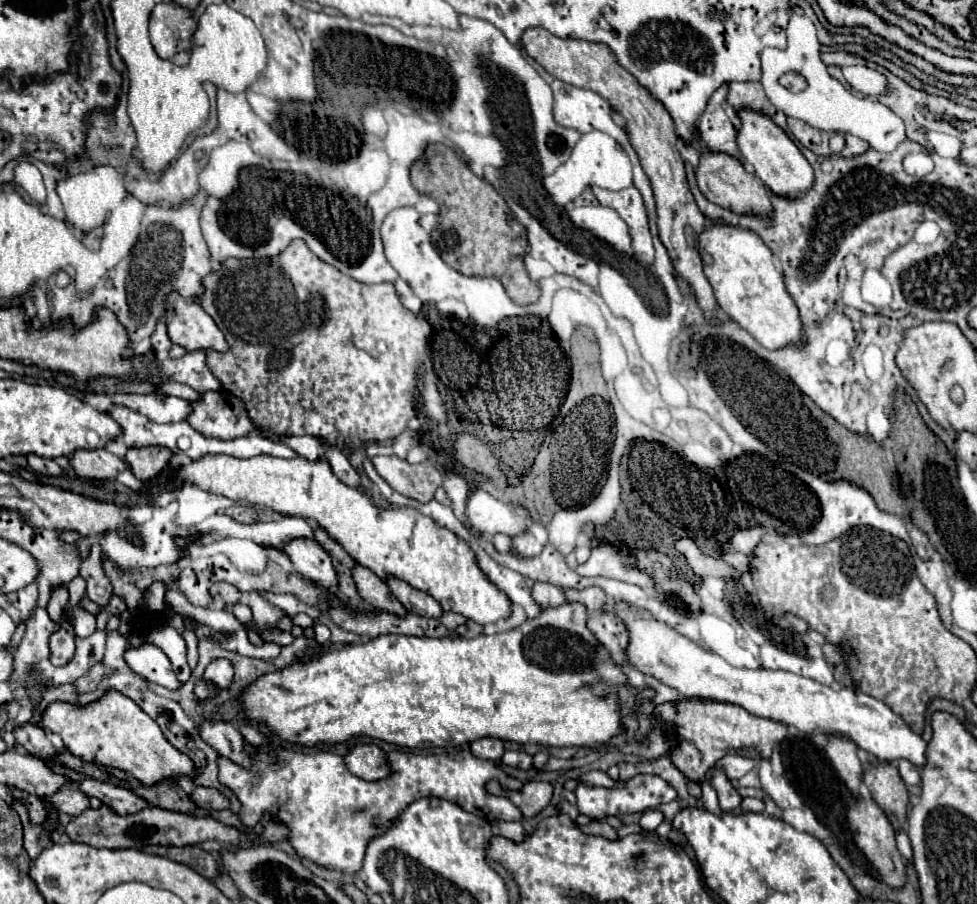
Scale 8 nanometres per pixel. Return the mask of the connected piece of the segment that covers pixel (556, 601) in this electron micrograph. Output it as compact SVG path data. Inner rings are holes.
M536 581L532 585L532 597L534 601L540 605L540 607L558 607L562 603L566 603L566 597L564 593L552 585L552 583L542 583L542 581Z

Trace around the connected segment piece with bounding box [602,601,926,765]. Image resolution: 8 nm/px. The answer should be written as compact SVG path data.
M604 603L604 613L620 617L630 633L626 647L626 657L632 667L638 671L656 677L668 687L680 691L684 697L724 701L740 705L750 715L766 717L778 723L786 723L802 733L824 733L824 735L846 735L860 749L880 761L900 761L908 759L914 765L924 765L926 741L912 733L908 725L892 713L882 701L862 693L854 687L832 689L828 685L816 683L812 679L788 673L788 671L770 671L770 669L744 669L734 667L724 661L720 655L714 655L688 637L680 635L676 629L652 617L650 611L638 609L632 603Z

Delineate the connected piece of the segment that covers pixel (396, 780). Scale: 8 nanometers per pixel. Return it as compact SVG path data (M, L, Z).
M248 745L248 749L252 749L250 771L234 765L226 757L218 757L220 783L238 795L242 803L242 823L252 827L260 821L262 813L268 811L276 821L288 825L288 841L300 857L310 857L318 865L334 867L344 873L358 871L368 841L376 837L376 833L384 833L390 821L400 815L400 809L406 809L420 797L448 799L486 821L522 821L522 811L510 799L494 797L486 791L490 779L498 779L506 789L520 789L522 781L506 775L494 761L480 761L468 747L432 755L392 751L388 753L392 775L380 781L364 781L352 775L340 755L326 751L306 755L278 747L278 759L272 759L264 749L252 745Z

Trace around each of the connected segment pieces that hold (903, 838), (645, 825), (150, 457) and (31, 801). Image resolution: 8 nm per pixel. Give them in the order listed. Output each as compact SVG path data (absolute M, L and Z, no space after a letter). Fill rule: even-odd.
M896 829L896 843L898 843L898 851L904 855L906 861L912 861L912 847L910 847L910 839L906 835L904 829Z
M648 809L642 813L642 819L638 821L644 831L654 831L664 821L664 813L658 809Z
M146 445L146 447L130 447L126 453L126 463L130 465L130 471L140 479L146 481L160 473L172 457L172 451L168 447L160 445Z
M26 795L26 807L28 807L28 815L30 815L30 823L32 825L42 825L48 817L48 811L42 803L40 797L36 795Z

